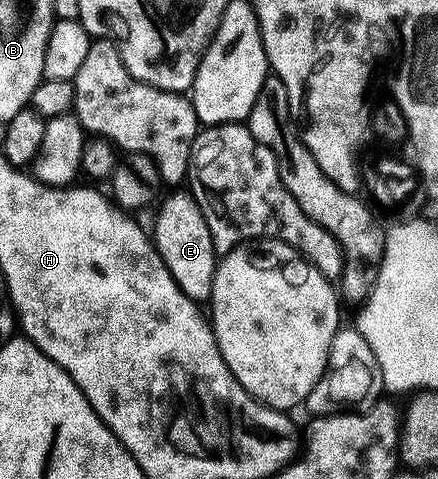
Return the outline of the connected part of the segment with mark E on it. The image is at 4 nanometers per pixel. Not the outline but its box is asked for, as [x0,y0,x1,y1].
[153,193,217,304]

